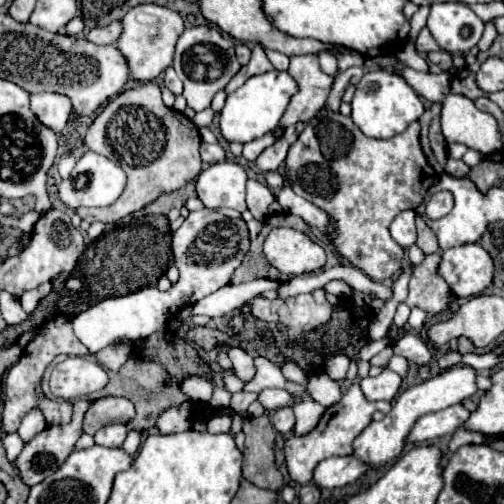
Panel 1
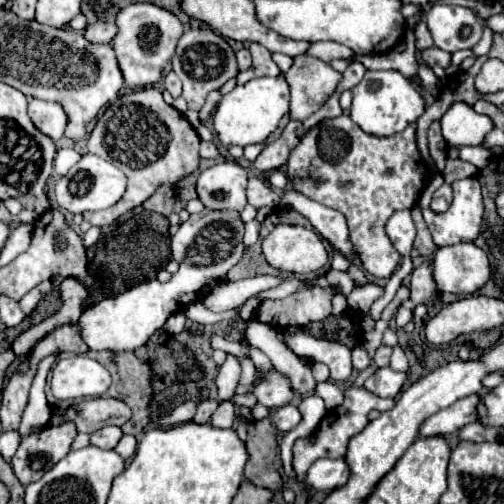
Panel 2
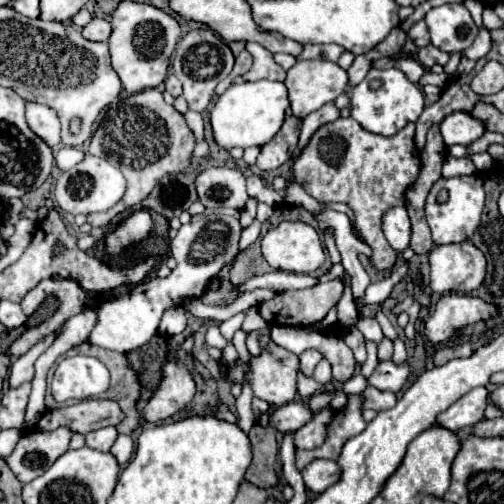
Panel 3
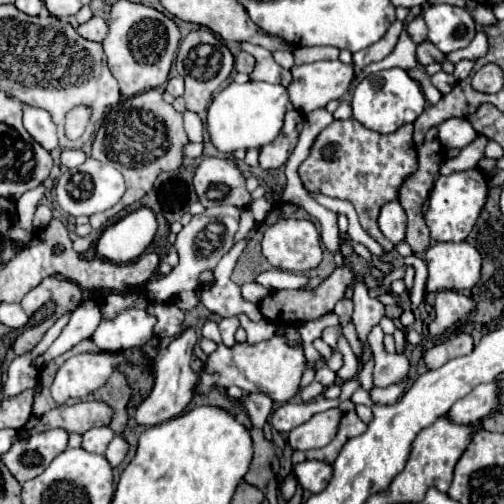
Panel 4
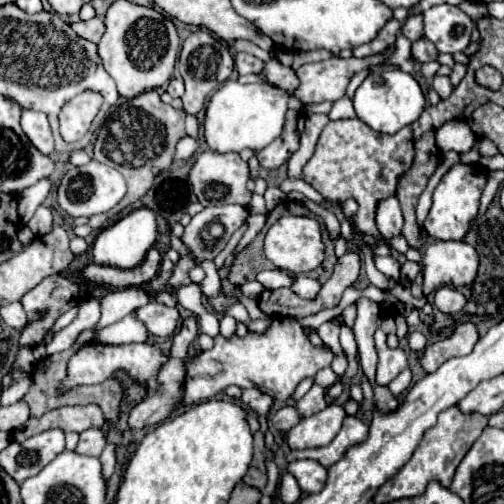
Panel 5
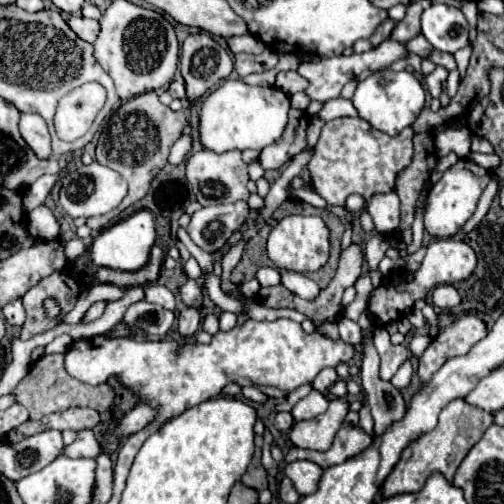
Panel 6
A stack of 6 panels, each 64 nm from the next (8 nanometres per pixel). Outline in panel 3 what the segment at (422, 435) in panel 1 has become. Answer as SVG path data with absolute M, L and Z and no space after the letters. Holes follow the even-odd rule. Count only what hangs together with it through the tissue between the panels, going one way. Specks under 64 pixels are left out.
M480 386L470 390L466 396L462 396L458 402L454 402L446 412L442 412L436 418L436 424L448 428L448 430L460 430L464 426L478 424L484 418L484 410L490 402L488 388Z

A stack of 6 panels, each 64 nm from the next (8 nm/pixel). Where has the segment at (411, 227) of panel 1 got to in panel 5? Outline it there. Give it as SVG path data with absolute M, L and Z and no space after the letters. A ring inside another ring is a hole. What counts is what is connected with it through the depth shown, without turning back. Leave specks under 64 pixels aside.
M390 196L390 198L384 198L378 202L376 206L376 226L378 226L378 232L390 240L392 236L398 236L400 230L402 230L402 212L400 212L400 202L396 196Z

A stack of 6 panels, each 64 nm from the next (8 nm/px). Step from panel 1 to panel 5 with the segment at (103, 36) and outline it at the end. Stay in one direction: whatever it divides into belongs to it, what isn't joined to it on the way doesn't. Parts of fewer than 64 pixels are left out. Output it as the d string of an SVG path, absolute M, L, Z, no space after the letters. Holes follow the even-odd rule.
M92 18L92 20L86 20L86 22L78 20L78 22L72 22L70 26L80 38L86 38L90 42L98 42L100 36L104 34L104 22L100 18Z

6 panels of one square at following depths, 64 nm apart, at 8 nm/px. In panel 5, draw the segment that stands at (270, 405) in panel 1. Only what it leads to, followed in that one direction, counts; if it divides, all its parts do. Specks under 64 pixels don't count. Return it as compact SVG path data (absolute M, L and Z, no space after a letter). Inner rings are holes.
M274 318L266 332L248 330L244 338L240 338L238 334L230 338L218 334L214 338L212 350L198 352L186 360L186 378L182 386L180 408L210 400L216 394L224 392L230 384L236 384L240 388L256 386L272 398L288 400L304 378L312 378L320 368L330 366L334 356L336 354L330 346L314 346L294 318Z

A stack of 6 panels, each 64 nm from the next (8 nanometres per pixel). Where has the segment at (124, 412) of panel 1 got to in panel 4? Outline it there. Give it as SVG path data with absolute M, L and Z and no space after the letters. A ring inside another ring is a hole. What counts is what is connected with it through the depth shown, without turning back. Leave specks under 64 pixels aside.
M80 402L74 406L64 404L40 418L32 416L26 422L24 432L36 434L52 428L64 428L66 432L84 434L94 426L108 426L110 418L112 418L112 410L104 402Z

